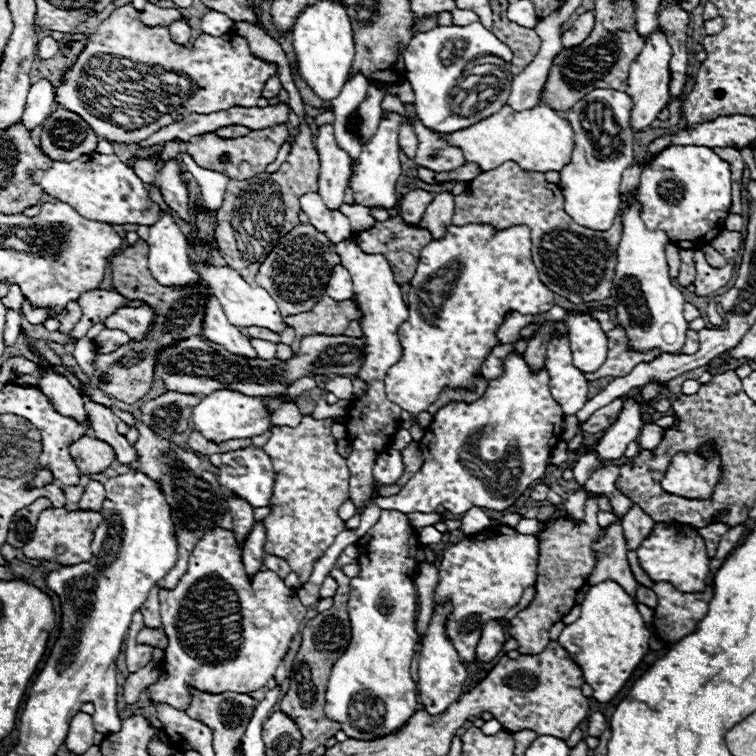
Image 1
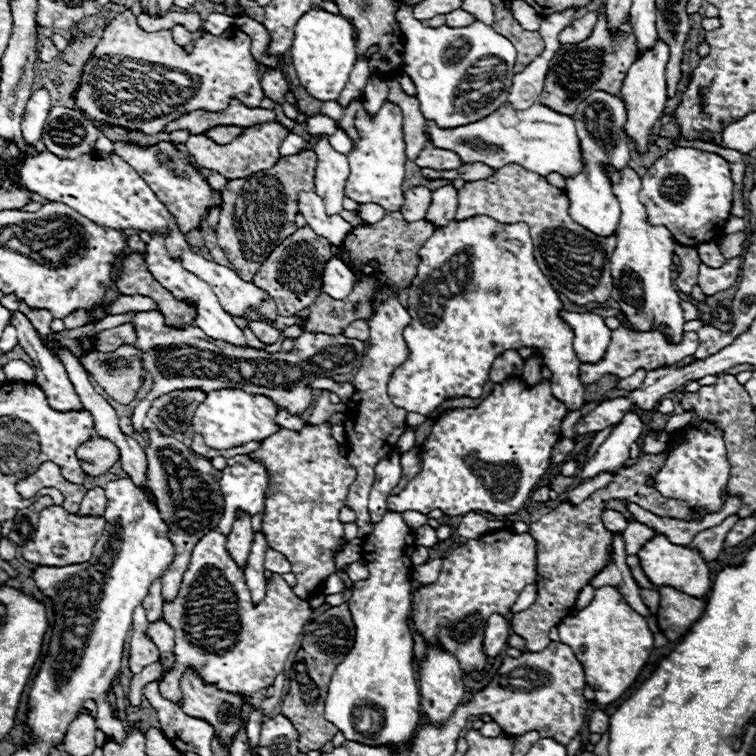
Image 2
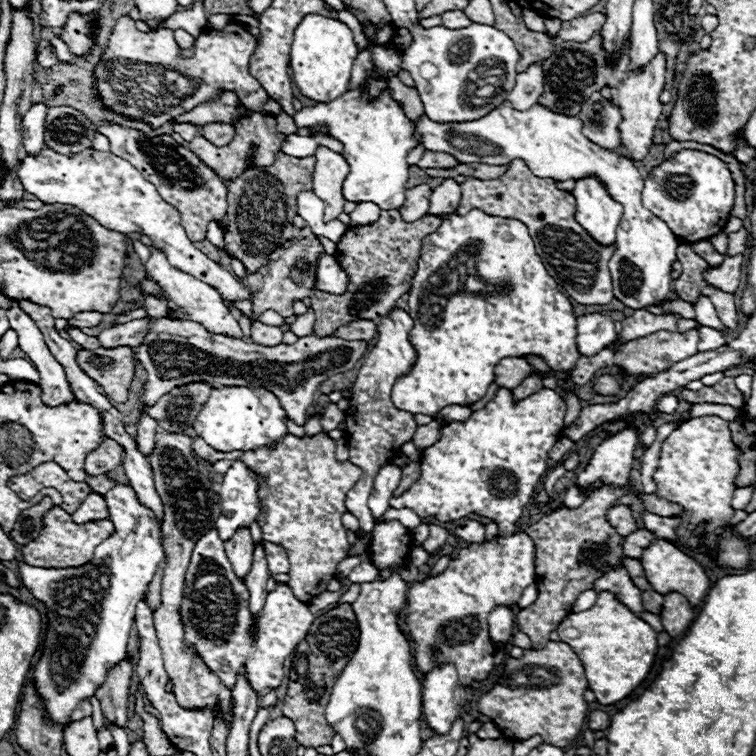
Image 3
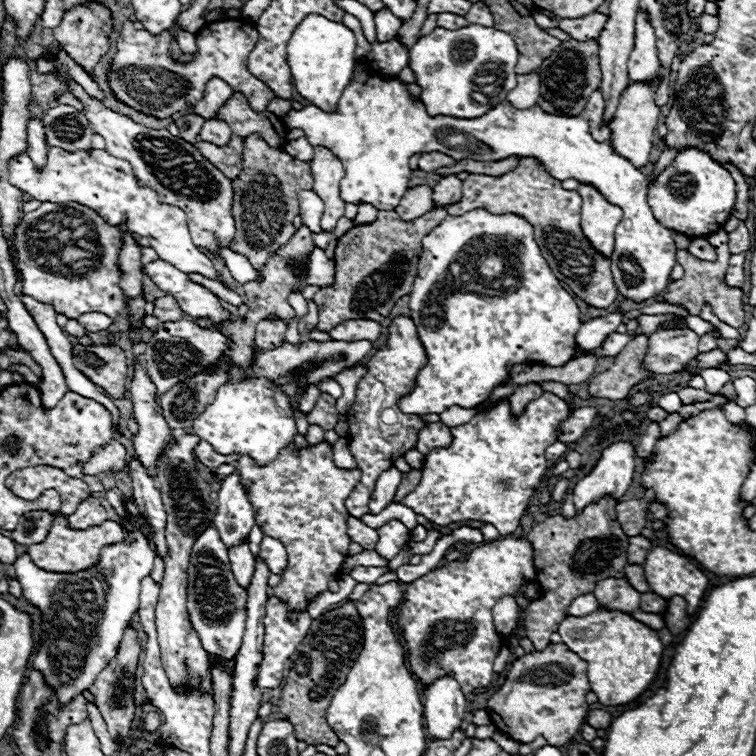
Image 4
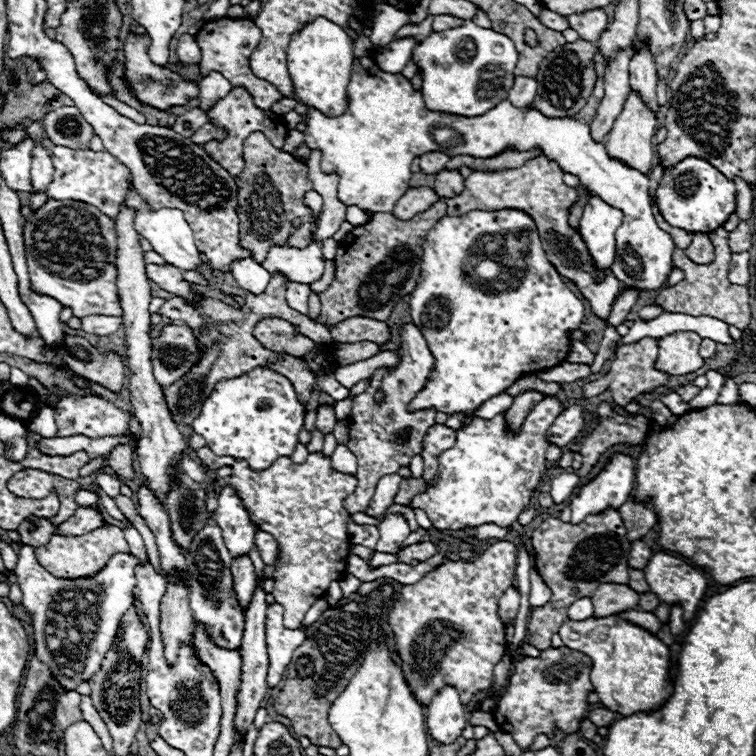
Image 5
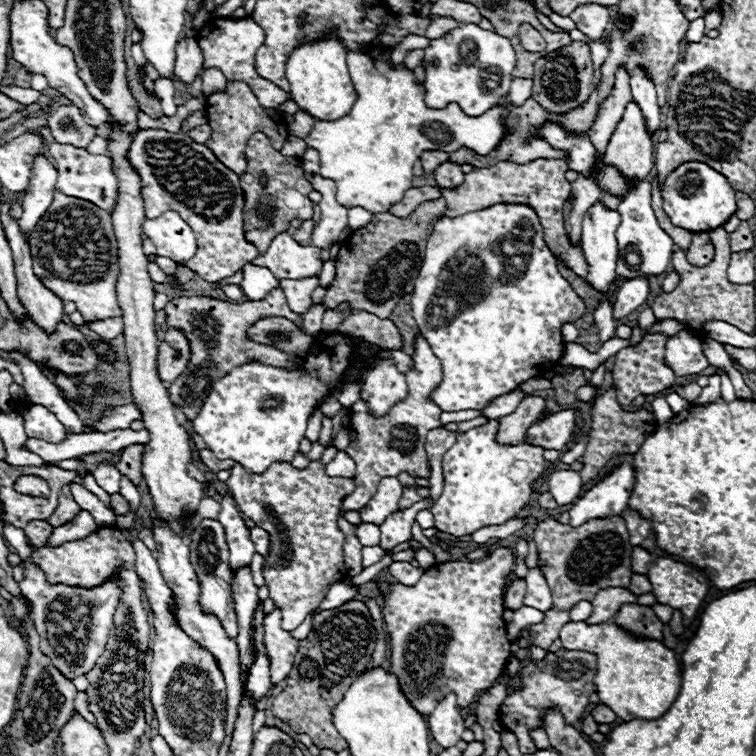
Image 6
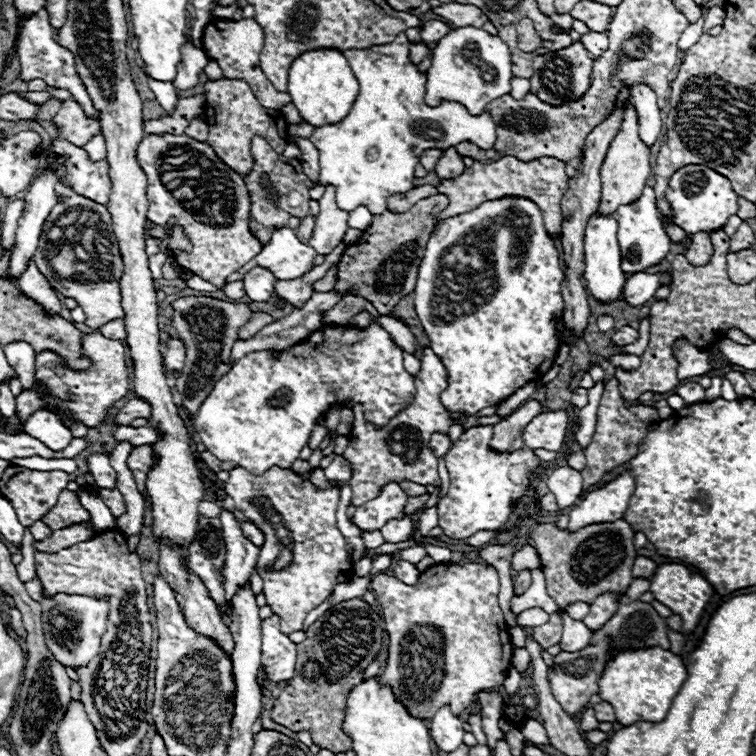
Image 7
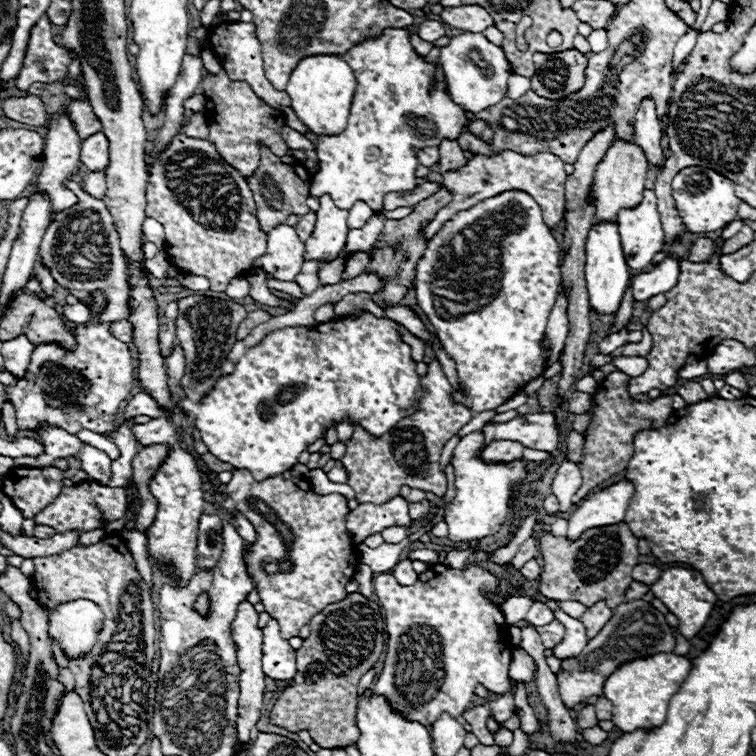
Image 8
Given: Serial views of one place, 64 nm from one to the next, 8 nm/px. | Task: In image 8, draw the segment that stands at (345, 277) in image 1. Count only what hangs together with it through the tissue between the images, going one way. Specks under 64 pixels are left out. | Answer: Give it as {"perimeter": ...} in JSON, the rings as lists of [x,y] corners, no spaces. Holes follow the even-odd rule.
{"perimeter":[[[278,224],[268,232],[268,252],[256,260],[258,268],[270,272],[276,280],[294,280],[304,260],[304,242],[288,224]]]}

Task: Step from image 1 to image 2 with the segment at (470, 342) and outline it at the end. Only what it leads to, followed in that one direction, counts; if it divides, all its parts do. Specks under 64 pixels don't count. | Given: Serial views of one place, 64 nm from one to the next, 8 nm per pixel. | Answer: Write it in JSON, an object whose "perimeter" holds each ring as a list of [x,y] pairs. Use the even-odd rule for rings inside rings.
{"perimeter":[[[490,216],[450,220],[426,240],[418,254],[418,272],[408,290],[408,312],[412,322],[410,328],[404,330],[410,358],[406,364],[396,368],[396,374],[392,374],[392,380],[388,382],[388,394],[394,406],[430,416],[450,398],[480,398],[484,384],[490,380],[490,366],[500,354],[506,350],[520,350],[522,346],[534,346],[552,372],[554,396],[564,402],[568,410],[582,408],[584,386],[578,382],[580,360],[572,348],[574,332],[558,316],[558,312],[564,310],[564,304],[534,258],[534,244],[524,222],[502,224]]]}

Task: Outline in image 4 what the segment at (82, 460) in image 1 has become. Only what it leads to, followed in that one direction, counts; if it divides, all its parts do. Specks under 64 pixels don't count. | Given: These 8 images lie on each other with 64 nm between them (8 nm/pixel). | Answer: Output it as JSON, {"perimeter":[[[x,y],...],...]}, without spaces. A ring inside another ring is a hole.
{"perimeter":[[[112,440],[100,452],[92,454],[92,458],[84,464],[82,472],[88,476],[94,476],[98,472],[108,472],[108,470],[120,472],[126,468],[128,468],[128,452],[118,440]]]}

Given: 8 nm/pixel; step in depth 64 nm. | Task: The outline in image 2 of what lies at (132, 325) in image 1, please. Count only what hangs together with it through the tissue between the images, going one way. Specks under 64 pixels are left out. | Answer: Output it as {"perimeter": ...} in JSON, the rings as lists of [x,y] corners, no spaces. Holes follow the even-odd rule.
{"perimeter":[[[138,312],[138,316],[134,318],[134,324],[136,324],[136,332],[138,332],[136,348],[142,350],[142,364],[152,376],[152,388],[150,388],[148,396],[134,408],[134,412],[130,416],[134,432],[140,432],[144,428],[146,412],[152,406],[152,402],[156,400],[156,396],[168,394],[172,390],[184,390],[184,388],[204,388],[204,392],[212,392],[212,390],[220,390],[220,388],[242,388],[252,394],[272,396],[272,400],[276,400],[278,406],[286,408],[290,414],[302,416],[304,410],[312,402],[312,392],[308,386],[310,380],[314,380],[318,376],[332,378],[334,374],[352,372],[354,368],[360,366],[360,358],[364,356],[364,350],[366,350],[366,342],[362,342],[362,340],[350,340],[344,336],[316,336],[316,334],[306,332],[296,340],[296,344],[290,352],[268,354],[266,350],[258,350],[252,346],[244,348],[244,346],[234,346],[224,340],[214,340],[214,338],[206,336],[194,324],[188,324],[184,328],[170,328],[170,326],[166,326],[164,316],[158,312]]]}

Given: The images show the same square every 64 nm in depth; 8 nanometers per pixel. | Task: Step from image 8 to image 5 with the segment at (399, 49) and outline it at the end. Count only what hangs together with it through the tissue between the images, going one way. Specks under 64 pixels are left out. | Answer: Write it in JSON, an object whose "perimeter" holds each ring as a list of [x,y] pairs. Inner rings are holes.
{"perimeter":[[[372,56],[354,58],[352,64],[352,78],[348,86],[350,104],[348,110],[338,118],[326,118],[324,114],[316,110],[308,110],[308,128],[304,132],[304,142],[312,150],[322,152],[320,168],[330,174],[336,172],[340,176],[338,180],[338,200],[346,206],[360,206],[362,210],[370,212],[392,212],[396,202],[402,198],[402,194],[410,188],[410,164],[416,156],[424,152],[446,152],[448,156],[456,154],[470,154],[476,158],[488,158],[496,152],[502,152],[504,148],[516,148],[516,150],[530,150],[534,146],[544,148],[544,156],[550,160],[556,160],[564,172],[576,174],[580,184],[592,188],[594,194],[598,194],[602,200],[610,202],[614,208],[620,208],[624,214],[624,220],[620,228],[616,230],[616,260],[612,264],[612,274],[622,282],[622,286],[638,286],[644,290],[656,290],[662,288],[670,270],[672,270],[672,252],[674,242],[668,232],[658,228],[652,208],[650,208],[650,194],[648,194],[648,178],[616,160],[612,160],[606,154],[604,144],[596,144],[590,136],[590,128],[584,120],[576,118],[548,118],[540,114],[538,110],[524,112],[520,108],[514,108],[508,100],[500,102],[496,108],[488,110],[484,116],[466,118],[450,112],[432,112],[424,106],[422,92],[412,88],[412,82],[404,78],[402,74],[390,74],[380,70],[380,66],[374,62]]]}

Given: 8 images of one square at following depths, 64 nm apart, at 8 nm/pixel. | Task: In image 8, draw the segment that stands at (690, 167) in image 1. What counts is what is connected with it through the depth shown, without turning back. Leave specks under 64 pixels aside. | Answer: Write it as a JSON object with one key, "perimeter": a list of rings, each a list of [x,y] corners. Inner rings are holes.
{"perimeter":[[[700,166],[684,168],[674,176],[672,196],[676,200],[676,208],[680,212],[684,226],[694,234],[714,232],[718,228],[724,228],[736,218],[736,210],[740,204],[740,198],[734,192],[734,184],[728,178],[720,176],[718,172],[712,172],[710,168],[700,168]]]}

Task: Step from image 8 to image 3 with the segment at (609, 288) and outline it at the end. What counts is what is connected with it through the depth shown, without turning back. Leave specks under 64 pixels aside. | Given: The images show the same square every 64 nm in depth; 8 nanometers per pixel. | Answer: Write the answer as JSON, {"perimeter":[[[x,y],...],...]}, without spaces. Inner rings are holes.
{"perimeter":[[[582,178],[576,180],[576,188],[572,190],[578,206],[576,220],[578,224],[598,242],[612,244],[616,226],[622,218],[622,206],[614,202],[604,184],[598,178]]]}

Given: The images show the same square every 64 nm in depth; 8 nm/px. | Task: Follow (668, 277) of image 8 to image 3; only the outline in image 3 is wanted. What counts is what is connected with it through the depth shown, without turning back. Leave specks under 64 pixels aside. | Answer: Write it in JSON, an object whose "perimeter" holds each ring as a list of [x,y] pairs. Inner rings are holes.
{"perimeter":[[[588,314],[578,318],[576,346],[584,356],[594,356],[616,338],[616,320],[602,314]]]}

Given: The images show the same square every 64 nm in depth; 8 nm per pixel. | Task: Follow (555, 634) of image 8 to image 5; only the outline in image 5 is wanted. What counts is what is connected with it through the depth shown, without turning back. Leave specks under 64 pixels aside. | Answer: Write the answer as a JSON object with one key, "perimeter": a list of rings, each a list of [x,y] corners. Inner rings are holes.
{"perimeter":[[[608,510],[608,512],[602,512],[600,516],[588,516],[586,520],[584,520],[584,524],[568,524],[568,522],[562,522],[562,520],[558,520],[558,518],[548,518],[548,520],[544,520],[534,532],[532,532],[532,544],[534,544],[534,550],[536,550],[536,570],[538,570],[538,574],[542,576],[542,580],[546,582],[546,586],[552,590],[552,598],[550,598],[550,602],[544,606],[544,608],[532,608],[532,614],[530,614],[530,620],[528,620],[528,636],[526,636],[526,642],[530,642],[532,646],[536,646],[538,650],[546,650],[546,648],[550,648],[550,638],[558,632],[558,628],[568,620],[566,618],[566,612],[568,612],[568,606],[570,604],[574,604],[578,598],[590,598],[592,594],[594,594],[594,590],[600,586],[600,584],[606,584],[606,582],[612,582],[612,584],[628,584],[628,556],[630,556],[630,548],[626,548],[626,546],[622,546],[622,530],[610,530],[610,514],[612,514],[612,510]]]}

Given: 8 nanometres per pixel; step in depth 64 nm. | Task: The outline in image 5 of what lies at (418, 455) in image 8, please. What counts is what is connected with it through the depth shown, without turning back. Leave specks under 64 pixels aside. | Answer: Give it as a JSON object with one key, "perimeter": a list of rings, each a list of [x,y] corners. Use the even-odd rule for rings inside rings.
{"perimeter":[[[414,324],[404,326],[400,336],[402,336],[402,348],[398,350],[402,356],[400,368],[390,370],[390,372],[386,372],[386,368],[376,370],[370,378],[370,388],[364,394],[356,396],[352,402],[352,414],[350,414],[348,422],[354,422],[354,424],[348,424],[350,426],[348,450],[358,460],[358,472],[356,472],[358,488],[352,496],[348,496],[344,500],[344,508],[350,514],[366,510],[380,476],[394,474],[402,466],[410,466],[410,460],[416,454],[422,454],[422,440],[424,440],[428,428],[436,424],[434,408],[408,412],[408,404],[426,386],[426,382],[430,378],[430,372],[434,368],[434,356],[430,352],[422,332]],[[376,388],[382,388],[386,392],[386,402],[382,406],[374,404],[372,396],[374,396]]]}

